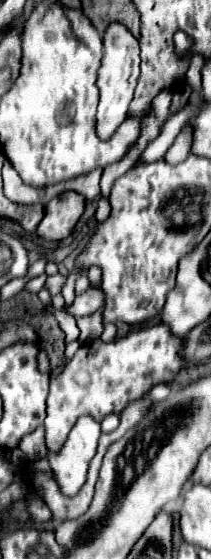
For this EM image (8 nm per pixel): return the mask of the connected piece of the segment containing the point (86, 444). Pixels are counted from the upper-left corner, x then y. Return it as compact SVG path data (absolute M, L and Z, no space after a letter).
M82 415L72 427L64 447L58 453L47 452L56 483L66 497L76 495L85 483L90 459L96 455L100 433L100 423L90 415Z

